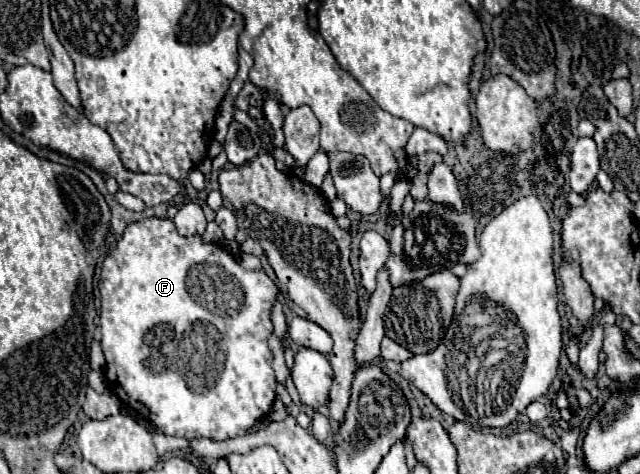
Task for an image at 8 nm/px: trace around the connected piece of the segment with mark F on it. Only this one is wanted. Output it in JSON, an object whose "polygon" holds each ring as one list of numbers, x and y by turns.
{"polygon":[[147,217,143,221,131,223,123,237,119,239,115,251,103,263,103,275,99,283,101,291,101,311,99,311,99,327,101,327,101,347,107,359,105,379,109,389,129,407,133,407,141,417,145,417,155,429,165,435,185,437,185,439,213,439,225,441,237,435,243,435,251,429,263,415,269,413,275,399,275,373,273,373,273,357,267,345,267,337,273,331,271,323,271,305,277,297,277,285,267,277,265,271,247,271,243,269,235,257,217,243,203,243,199,235,181,237,171,219]]}

